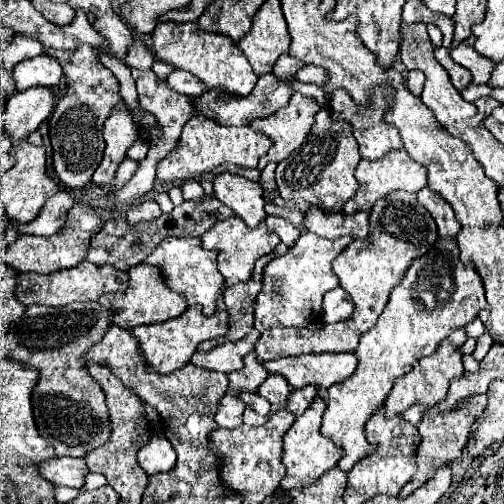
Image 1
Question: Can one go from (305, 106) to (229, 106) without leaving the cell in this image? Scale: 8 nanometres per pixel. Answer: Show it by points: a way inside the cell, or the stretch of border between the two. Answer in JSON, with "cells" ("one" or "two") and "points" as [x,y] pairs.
{"cells":"two","points":[[249,126],[253,121],[270,117],[279,109],[286,107],[294,93]]}

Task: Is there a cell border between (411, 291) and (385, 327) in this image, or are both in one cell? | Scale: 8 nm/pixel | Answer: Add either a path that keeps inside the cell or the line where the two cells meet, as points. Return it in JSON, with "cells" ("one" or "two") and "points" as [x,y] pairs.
{"cells":"one","points":[[393,307]]}

